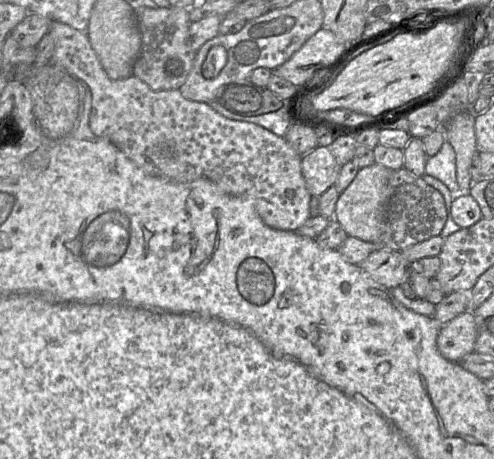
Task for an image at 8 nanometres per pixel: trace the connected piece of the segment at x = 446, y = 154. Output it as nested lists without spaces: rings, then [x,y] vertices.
[[[445,140],[438,153],[427,158],[424,173],[443,182],[456,195],[461,191],[456,181],[455,163],[455,151],[452,145]]]

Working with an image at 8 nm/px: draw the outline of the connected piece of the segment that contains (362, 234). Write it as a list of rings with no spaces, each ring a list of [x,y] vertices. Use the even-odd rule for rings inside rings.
[[[376,163],[360,168],[352,182],[340,193],[333,218],[348,236],[371,243],[380,242],[380,236],[385,231],[387,201],[390,196],[389,177],[392,171]]]

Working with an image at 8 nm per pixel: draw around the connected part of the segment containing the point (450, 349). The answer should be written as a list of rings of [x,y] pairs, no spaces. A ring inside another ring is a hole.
[[[466,311],[441,327],[437,337],[437,348],[445,359],[458,362],[474,352],[476,337],[473,311]]]

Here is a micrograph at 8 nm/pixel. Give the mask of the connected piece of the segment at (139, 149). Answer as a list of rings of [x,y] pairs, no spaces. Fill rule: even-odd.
[[[52,21],[48,34],[55,45],[51,63],[85,82],[91,91],[90,131],[114,144],[144,172],[174,183],[207,180],[226,194],[247,199],[263,223],[273,229],[294,232],[311,216],[311,194],[301,170],[303,155],[299,155],[283,137],[251,123],[228,120],[209,104],[184,98],[179,90],[154,91],[135,76],[111,79],[93,50],[87,33],[67,24]]]

